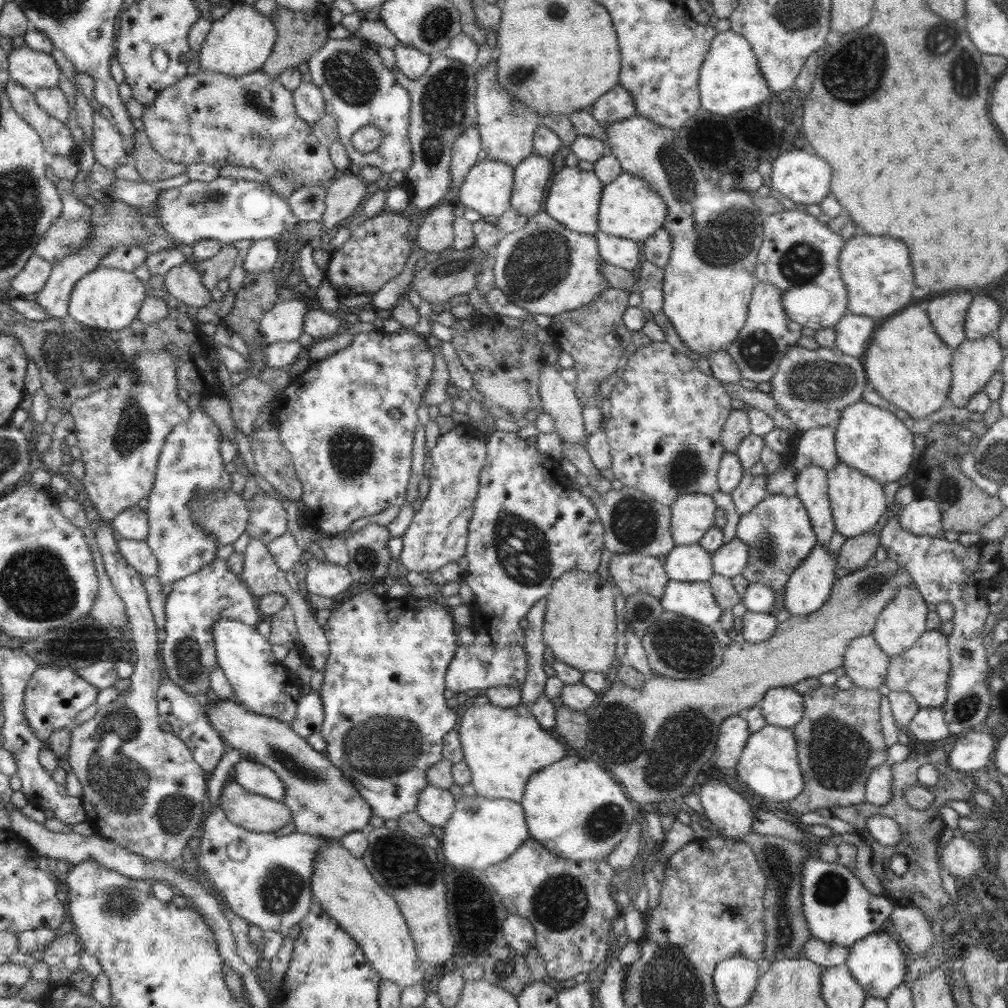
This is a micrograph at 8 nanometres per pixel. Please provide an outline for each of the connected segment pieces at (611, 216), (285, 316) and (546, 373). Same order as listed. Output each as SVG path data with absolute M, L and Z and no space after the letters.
M622 171L610 184L604 185L598 210L598 228L610 236L620 236L634 242L644 241L656 230L662 229L666 214L668 207L662 195L658 195L644 179Z
M298 297L275 303L264 313L259 322L260 333L266 344L278 341L298 341L303 333L304 316L308 312L306 302Z
M550 363L542 366L539 395L543 412L554 418L556 433L568 444L578 444L586 449L589 436L584 430L582 405L572 384L568 384Z

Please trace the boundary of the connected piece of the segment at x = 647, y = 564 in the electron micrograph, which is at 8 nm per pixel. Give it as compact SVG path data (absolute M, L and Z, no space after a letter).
M638 552L613 555L608 570L626 599L638 592L660 599L671 580L658 557Z

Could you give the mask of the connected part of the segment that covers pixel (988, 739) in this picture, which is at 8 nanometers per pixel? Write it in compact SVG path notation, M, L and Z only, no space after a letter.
M980 729L968 731L948 749L948 763L956 771L970 773L984 768L996 750L996 739Z

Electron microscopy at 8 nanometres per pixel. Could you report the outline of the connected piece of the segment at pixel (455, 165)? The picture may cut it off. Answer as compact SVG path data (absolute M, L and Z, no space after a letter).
M477 122L460 134L457 142L452 146L451 176L452 188L458 190L464 183L467 173L477 164L481 151L481 137L477 128Z

